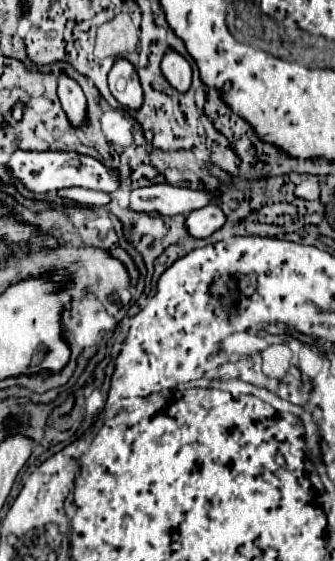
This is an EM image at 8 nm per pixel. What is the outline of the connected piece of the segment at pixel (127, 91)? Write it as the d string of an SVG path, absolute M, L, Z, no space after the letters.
M117 58L109 72L109 90L121 106L137 110L143 104L143 90L135 66L127 58Z

